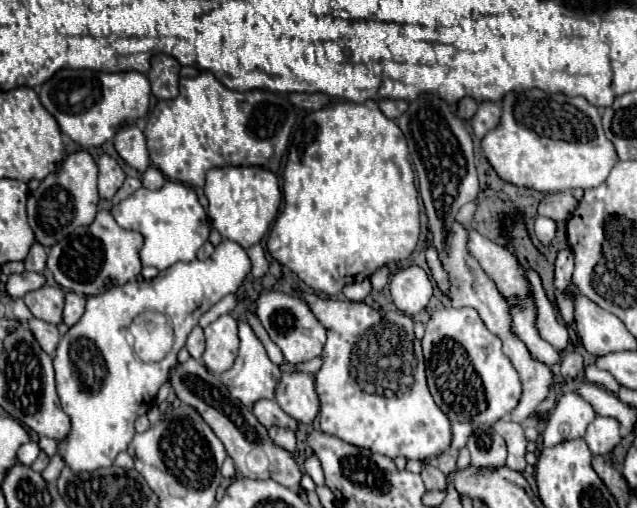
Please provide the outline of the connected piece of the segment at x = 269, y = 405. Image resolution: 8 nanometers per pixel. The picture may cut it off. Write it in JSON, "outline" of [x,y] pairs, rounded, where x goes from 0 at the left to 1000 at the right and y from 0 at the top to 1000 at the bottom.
{"outline":[[[403,787],[397,795],[397,815],[419,843],[422,835],[432,835],[432,839],[451,839],[457,846],[466,846],[466,831],[457,819],[451,819],[432,787]]]}

